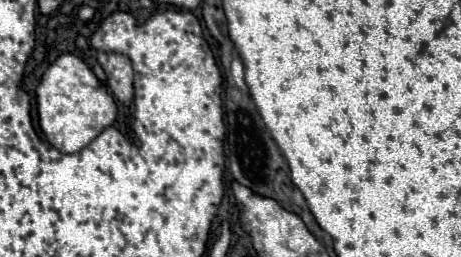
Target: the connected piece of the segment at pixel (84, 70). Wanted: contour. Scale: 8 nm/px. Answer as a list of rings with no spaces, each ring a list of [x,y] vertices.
[[[65,53],[59,55],[43,73],[41,83],[35,89],[39,125],[47,141],[61,153],[77,153],[87,147],[105,127],[113,125],[117,117],[115,99],[109,95],[107,87],[97,81],[93,71],[83,63],[83,59]]]

